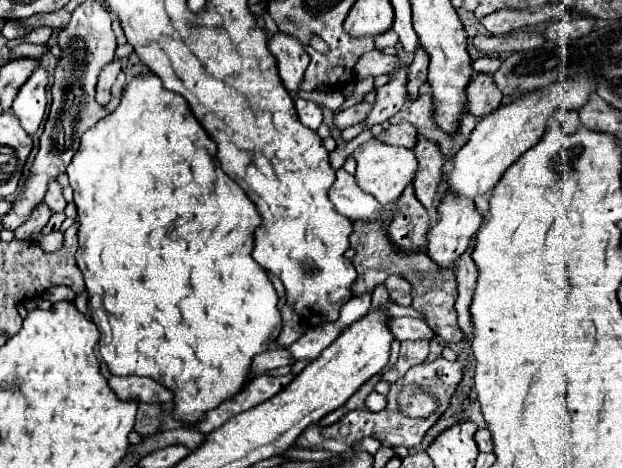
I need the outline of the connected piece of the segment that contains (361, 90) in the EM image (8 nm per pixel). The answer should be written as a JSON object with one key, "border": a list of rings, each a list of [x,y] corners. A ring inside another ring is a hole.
{"border":[[[367,77],[357,81],[353,95],[346,99],[337,112],[344,111],[363,100],[364,96],[374,89],[374,77]]]}

